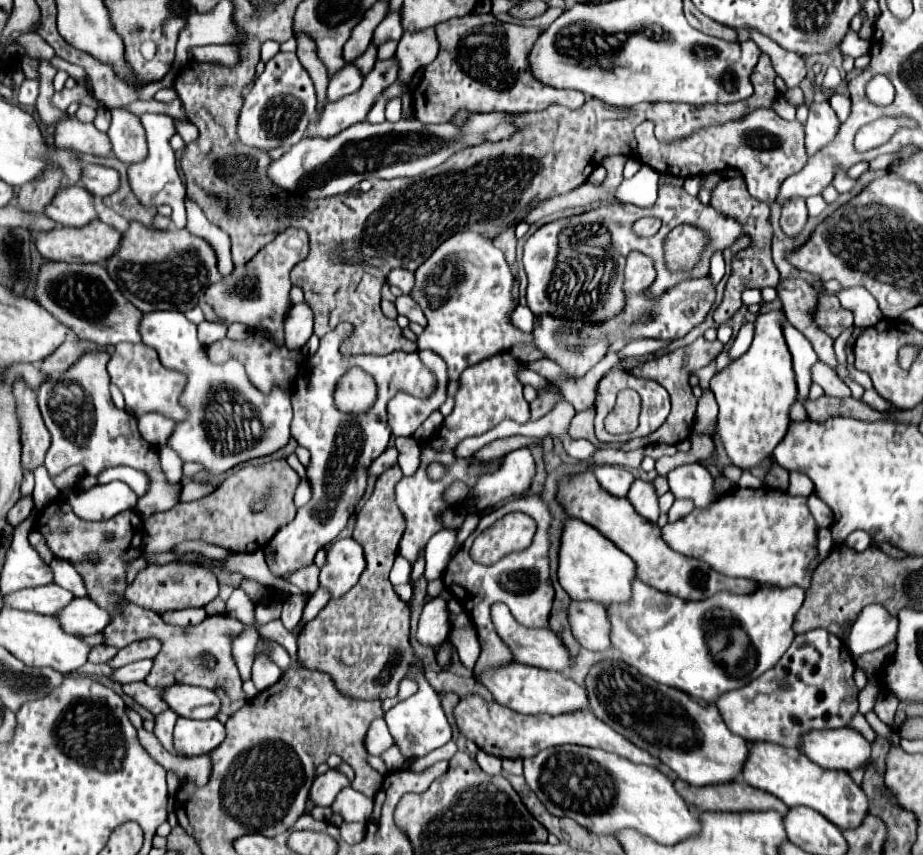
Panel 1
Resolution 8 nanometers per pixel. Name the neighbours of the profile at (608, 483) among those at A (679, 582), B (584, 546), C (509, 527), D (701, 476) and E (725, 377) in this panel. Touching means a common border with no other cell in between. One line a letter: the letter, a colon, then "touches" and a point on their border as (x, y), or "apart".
A: touches (602, 486)
B: apart
C: apart
D: apart
E: apart

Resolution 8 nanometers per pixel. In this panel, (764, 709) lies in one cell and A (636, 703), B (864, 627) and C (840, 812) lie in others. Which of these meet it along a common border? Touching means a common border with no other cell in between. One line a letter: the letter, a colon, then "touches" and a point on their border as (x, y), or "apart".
A: touches (728, 727)
B: touches (848, 649)
C: touches (776, 744)

